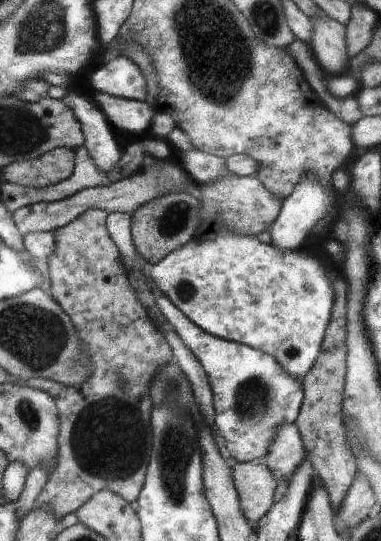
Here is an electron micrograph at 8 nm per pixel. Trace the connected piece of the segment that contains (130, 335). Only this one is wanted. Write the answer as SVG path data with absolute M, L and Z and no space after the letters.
M89 208L66 226L53 230L56 249L47 259L46 277L52 285L52 298L68 312L80 339L84 341L84 351L92 360L92 375L79 387L43 378L30 379L32 388L46 391L56 400L60 418L59 459L49 472L48 482L39 492L34 507L51 508L61 520L65 515L73 515L73 511L79 510L101 490L116 492L130 504L134 504L143 493L154 444L151 385L160 369L173 359L172 347L152 323L134 287L125 277L125 271L119 267L122 261L119 261L119 251L109 237L105 219L105 210Z

